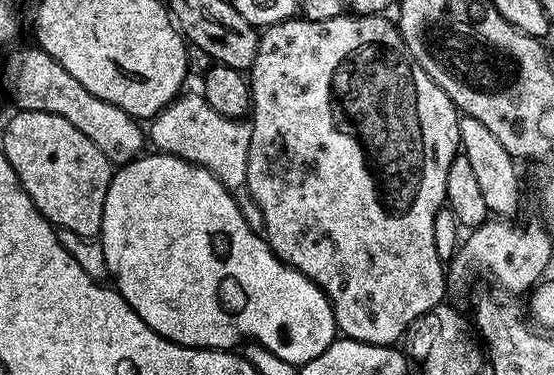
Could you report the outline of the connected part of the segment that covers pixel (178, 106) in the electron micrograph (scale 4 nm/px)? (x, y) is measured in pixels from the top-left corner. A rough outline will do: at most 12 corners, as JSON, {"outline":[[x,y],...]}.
{"outline":[[179,94],[148,124],[149,143],[213,174],[254,232],[245,119]]}

